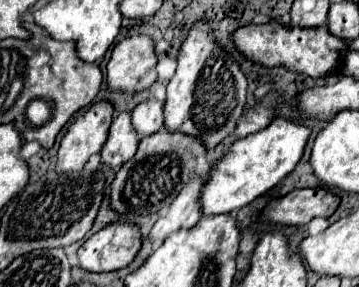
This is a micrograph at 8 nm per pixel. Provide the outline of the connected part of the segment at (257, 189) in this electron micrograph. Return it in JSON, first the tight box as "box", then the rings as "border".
{"box":[200,118,312,216],"border":[[[276,118],[270,126],[266,126],[258,134],[252,134],[252,138],[234,142],[234,146],[230,146],[230,152],[210,172],[210,178],[202,188],[200,194],[202,214],[204,216],[230,214],[250,204],[254,198],[268,192],[270,188],[274,188],[300,162],[310,132],[312,130],[300,122]]]}

